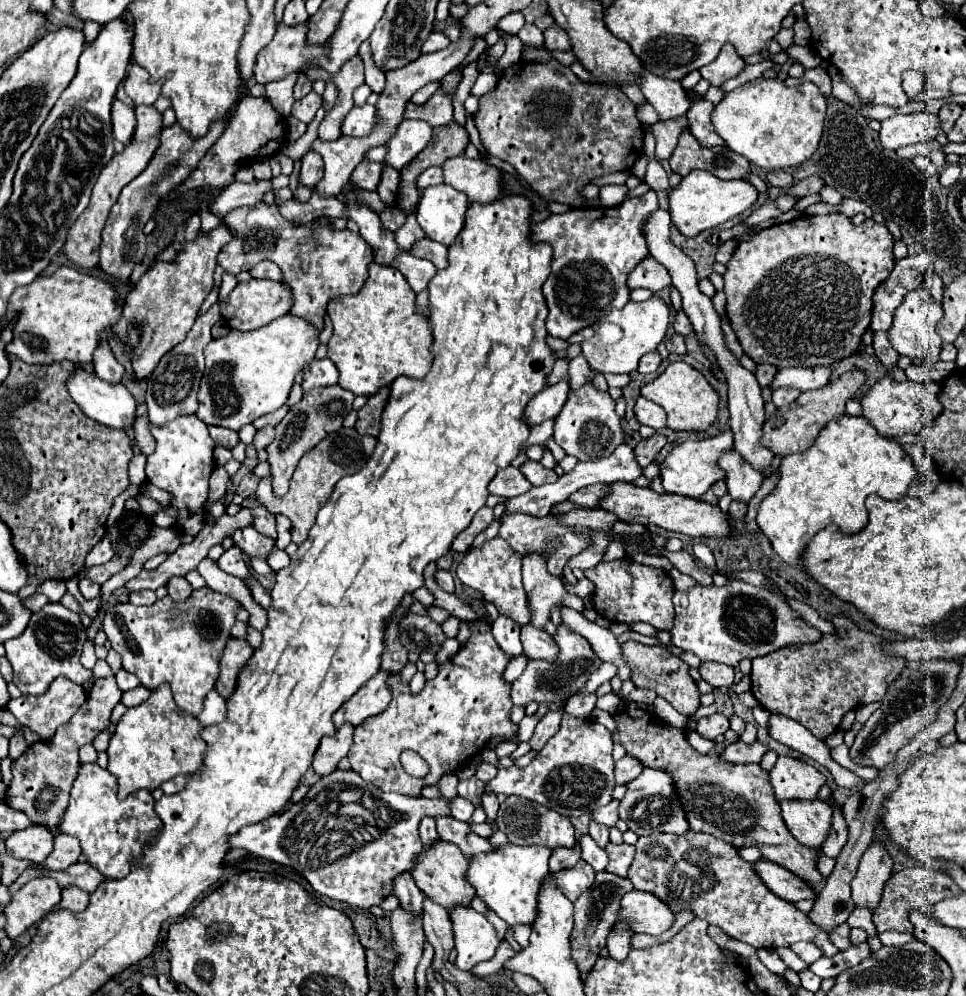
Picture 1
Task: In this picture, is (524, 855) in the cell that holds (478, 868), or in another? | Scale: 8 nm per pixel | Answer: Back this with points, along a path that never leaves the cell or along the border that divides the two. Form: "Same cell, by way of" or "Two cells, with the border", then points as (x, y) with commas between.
Same cell, by way of (501, 867)

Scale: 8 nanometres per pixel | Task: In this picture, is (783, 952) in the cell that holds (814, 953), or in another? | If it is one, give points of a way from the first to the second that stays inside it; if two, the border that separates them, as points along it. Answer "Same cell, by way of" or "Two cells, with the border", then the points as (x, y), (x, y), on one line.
Two cells, with the border (790, 947), (798, 956), (800, 956), (800, 958), (802, 958), (802, 960), (804, 960), (804, 962), (806, 962), (809, 965)

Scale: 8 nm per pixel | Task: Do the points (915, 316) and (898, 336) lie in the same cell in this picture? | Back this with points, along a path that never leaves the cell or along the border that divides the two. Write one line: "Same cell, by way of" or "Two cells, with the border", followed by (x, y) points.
Same cell, by way of (897, 335)

